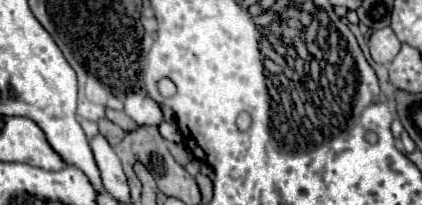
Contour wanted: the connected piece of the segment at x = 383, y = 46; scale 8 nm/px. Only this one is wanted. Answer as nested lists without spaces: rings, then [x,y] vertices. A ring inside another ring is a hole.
[[[384,27],[380,31],[376,31],[370,41],[368,41],[368,47],[370,47],[370,55],[376,63],[382,63],[382,65],[388,65],[396,53],[400,51],[402,43],[398,41],[398,37],[394,35],[392,27]]]

